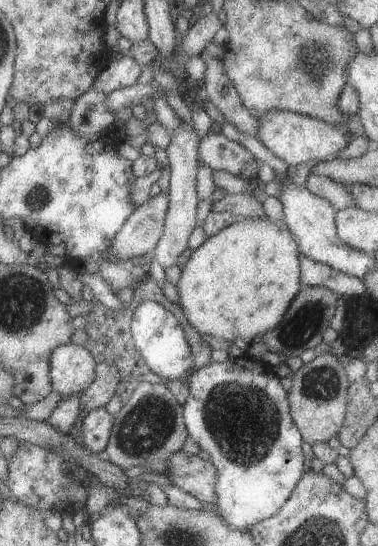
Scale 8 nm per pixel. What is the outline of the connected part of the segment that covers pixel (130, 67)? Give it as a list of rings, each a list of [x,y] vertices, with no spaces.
[[[121,54],[114,57],[106,69],[102,68],[101,72],[96,75],[92,87],[95,87],[96,91],[102,91],[104,95],[110,95],[118,88],[136,84],[136,81],[140,79],[142,70],[143,65],[132,59],[132,56]]]

